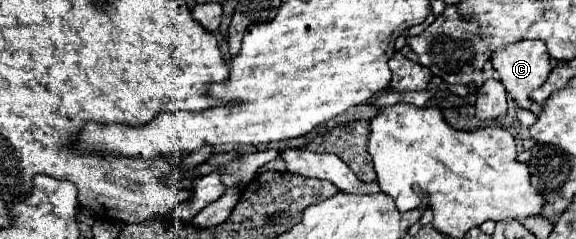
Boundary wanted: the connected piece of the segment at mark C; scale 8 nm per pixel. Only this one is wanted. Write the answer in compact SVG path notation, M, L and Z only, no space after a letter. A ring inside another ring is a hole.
M519 41L519 43L511 43L507 47L499 47L499 51L495 51L495 55L491 55L491 63L493 63L495 71L501 75L501 83L505 85L507 93L523 109L531 107L529 93L535 91L537 87L541 87L545 83L547 75L551 73L551 57L547 55L547 49L541 41Z

